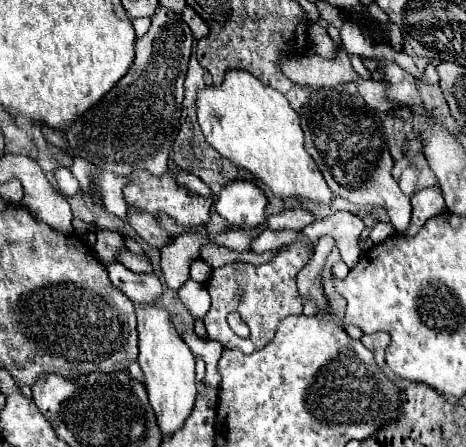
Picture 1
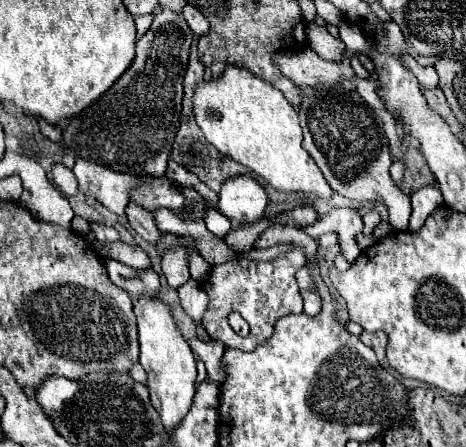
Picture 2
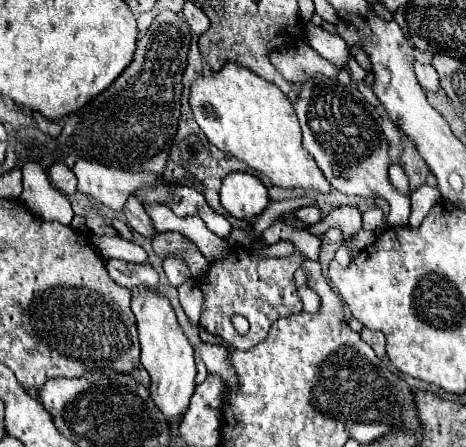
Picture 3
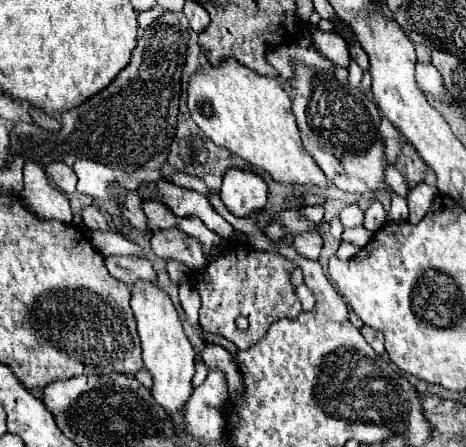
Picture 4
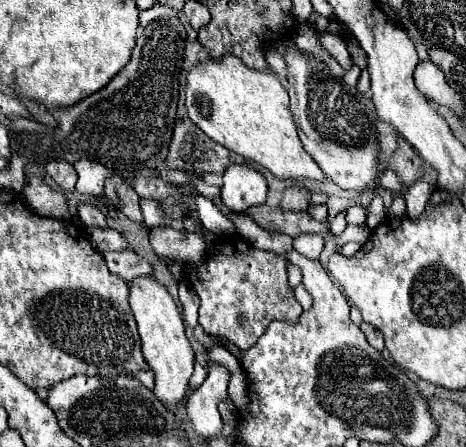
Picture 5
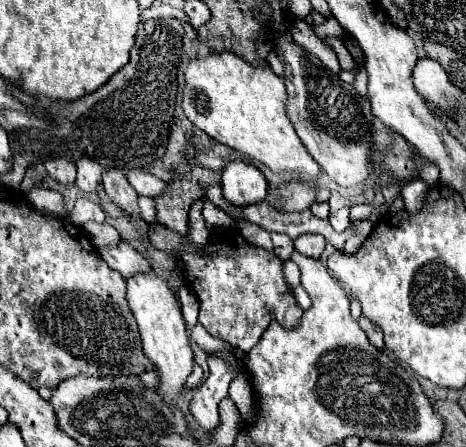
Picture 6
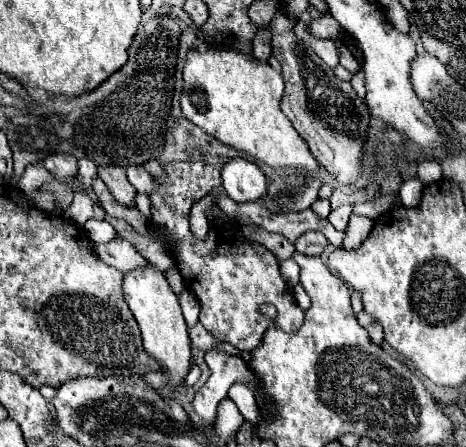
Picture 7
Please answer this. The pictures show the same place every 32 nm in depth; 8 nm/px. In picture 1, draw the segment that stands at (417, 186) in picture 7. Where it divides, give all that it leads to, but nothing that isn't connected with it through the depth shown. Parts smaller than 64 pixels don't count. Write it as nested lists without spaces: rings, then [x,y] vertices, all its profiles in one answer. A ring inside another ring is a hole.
[[[424,188],[424,190],[416,192],[412,196],[412,208],[414,208],[414,212],[412,212],[412,226],[400,236],[412,238],[420,230],[420,226],[424,226],[430,218],[446,212],[446,204],[444,204],[442,192],[438,188]]]

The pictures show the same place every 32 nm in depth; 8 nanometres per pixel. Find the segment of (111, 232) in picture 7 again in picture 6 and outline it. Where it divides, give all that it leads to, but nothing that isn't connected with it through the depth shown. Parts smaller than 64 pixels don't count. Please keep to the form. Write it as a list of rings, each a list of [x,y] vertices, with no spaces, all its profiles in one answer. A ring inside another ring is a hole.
[[[86,222],[84,230],[88,232],[88,236],[90,236],[90,240],[96,248],[106,248],[106,246],[112,246],[112,244],[118,246],[122,242],[120,234],[110,224],[90,224],[90,222]]]

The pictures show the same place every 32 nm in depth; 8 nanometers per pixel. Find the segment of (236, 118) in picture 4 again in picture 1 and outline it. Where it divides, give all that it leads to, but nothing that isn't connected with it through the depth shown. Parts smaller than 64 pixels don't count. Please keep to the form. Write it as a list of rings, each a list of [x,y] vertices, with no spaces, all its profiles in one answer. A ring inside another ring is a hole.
[[[230,70],[222,86],[208,86],[198,94],[198,124],[206,142],[232,164],[254,174],[278,198],[300,198],[316,204],[330,204],[332,192],[304,148],[300,116],[278,90],[264,86],[242,70]]]

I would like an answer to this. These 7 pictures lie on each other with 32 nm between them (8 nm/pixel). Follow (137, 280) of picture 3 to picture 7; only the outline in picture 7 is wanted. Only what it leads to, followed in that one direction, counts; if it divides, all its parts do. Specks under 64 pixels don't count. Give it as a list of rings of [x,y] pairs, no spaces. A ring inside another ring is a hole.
[[[116,238],[110,244],[94,246],[94,252],[98,254],[100,260],[104,260],[108,266],[120,270],[122,274],[148,266],[148,262],[140,256],[140,252],[128,240],[122,240],[122,238]]]

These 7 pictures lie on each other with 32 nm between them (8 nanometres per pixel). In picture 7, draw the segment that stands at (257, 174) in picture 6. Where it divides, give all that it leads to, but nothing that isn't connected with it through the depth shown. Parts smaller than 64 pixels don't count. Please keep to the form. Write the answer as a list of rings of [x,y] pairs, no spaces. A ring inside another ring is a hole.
[[[236,158],[222,168],[222,188],[238,204],[256,202],[266,194],[266,176],[254,162]]]

